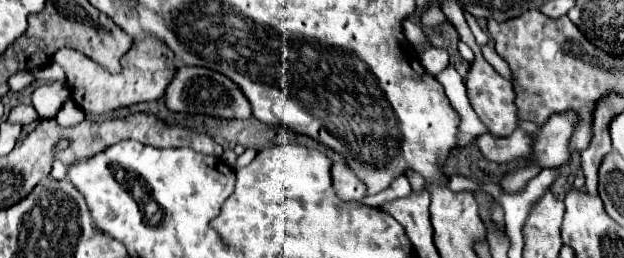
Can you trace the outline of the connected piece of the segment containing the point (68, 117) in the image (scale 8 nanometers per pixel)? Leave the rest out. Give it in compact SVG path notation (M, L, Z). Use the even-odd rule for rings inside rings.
M67 98L67 102L59 108L59 114L55 116L55 120L61 124L61 126L73 126L73 124L79 124L81 120L85 120L85 114L79 106L73 104L71 98Z

